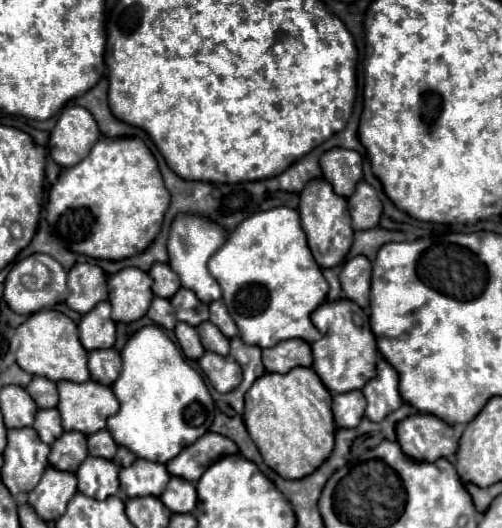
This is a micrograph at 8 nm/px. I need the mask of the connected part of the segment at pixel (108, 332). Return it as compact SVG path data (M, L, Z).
M99 302L79 322L79 340L85 350L113 348L115 344L115 322L111 320L111 304Z

